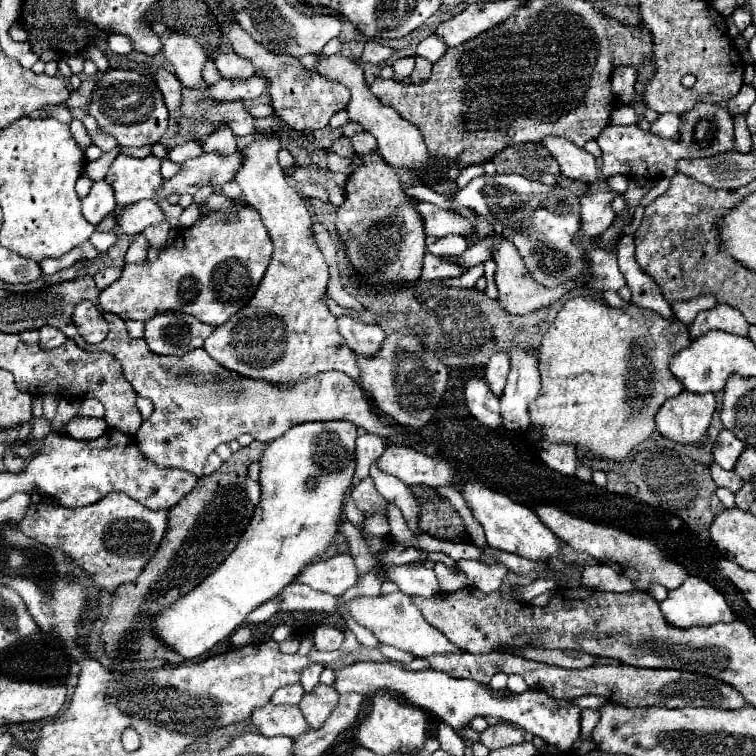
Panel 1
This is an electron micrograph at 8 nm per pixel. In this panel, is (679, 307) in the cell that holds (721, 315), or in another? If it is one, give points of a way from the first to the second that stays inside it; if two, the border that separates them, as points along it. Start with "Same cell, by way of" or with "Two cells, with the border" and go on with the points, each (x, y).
Two cells, with the border (689, 325), (692, 324), (692, 322), (696, 319), (696, 316), (702, 310), (715, 308), (716, 306), (719, 306), (719, 304)

